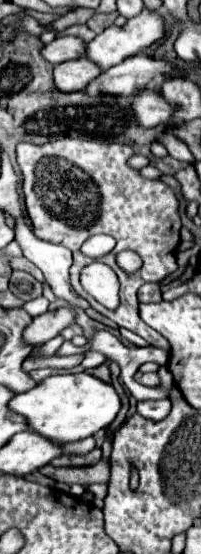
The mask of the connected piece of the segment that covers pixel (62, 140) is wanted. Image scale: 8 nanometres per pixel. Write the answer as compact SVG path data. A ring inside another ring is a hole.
M51 135L44 145L20 143L16 153L20 169L24 173L22 191L34 233L44 241L64 245L72 251L74 263L70 267L70 277L74 291L84 297L98 313L114 319L118 327L126 327L138 333L154 347L168 349L168 341L158 331L142 323L138 315L136 291L144 283L162 281L178 269L176 247L180 243L182 225L174 191L162 181L144 179L140 175L140 169L130 167L128 159L134 155L134 149L124 143ZM96 233L108 233L116 239L116 247L106 257L98 257L98 261L110 265L120 279L120 307L116 311L108 311L80 287L80 271L84 265L92 263L90 257L80 253L80 245ZM124 249L136 251L142 257L142 267L138 271L126 273L118 267L116 255Z

